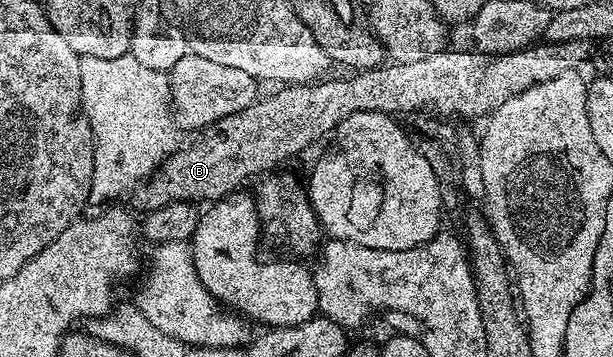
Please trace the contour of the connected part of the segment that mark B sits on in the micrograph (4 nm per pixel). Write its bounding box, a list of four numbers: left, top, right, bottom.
[130,40,592,212]

